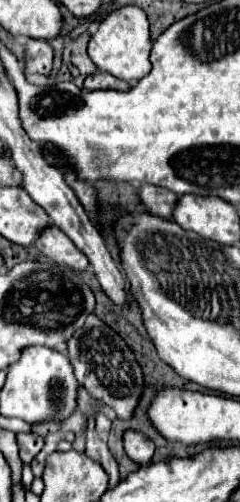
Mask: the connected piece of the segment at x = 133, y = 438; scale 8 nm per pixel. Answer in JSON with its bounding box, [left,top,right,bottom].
[124,429,154,463]

